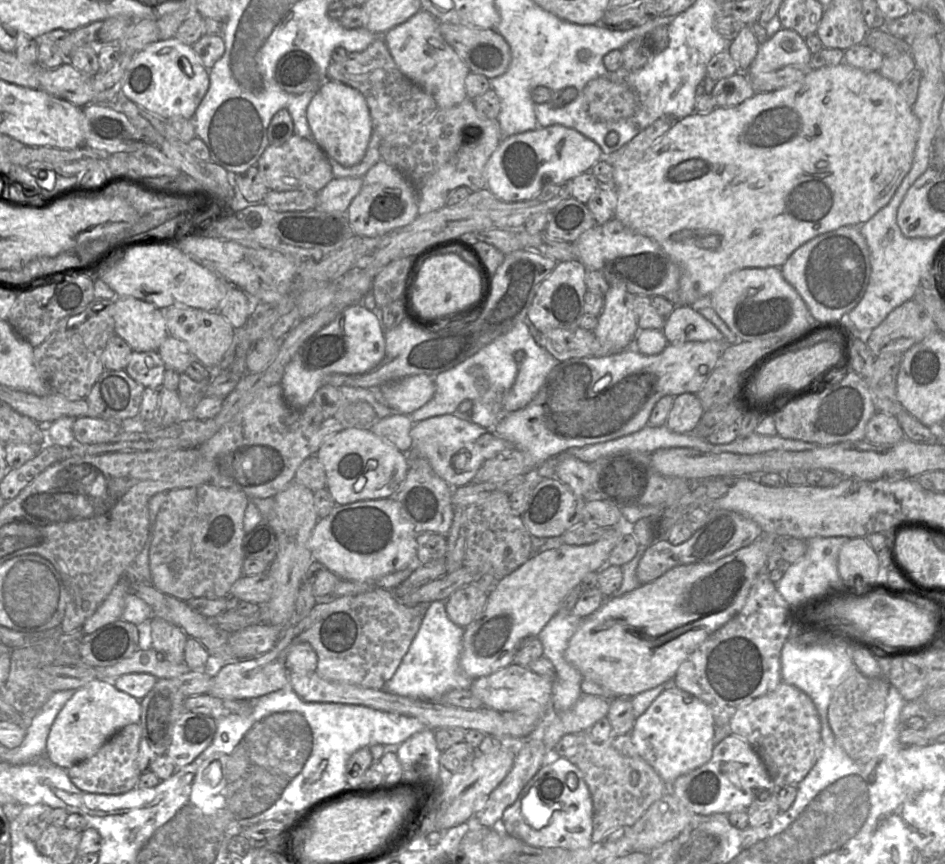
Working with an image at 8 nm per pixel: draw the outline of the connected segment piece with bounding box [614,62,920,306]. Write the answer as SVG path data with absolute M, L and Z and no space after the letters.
M847 63L807 69L803 78L771 92L756 92L734 107L716 107L708 114L693 113L676 120L667 133L652 145L644 157L631 167L614 167L616 208L614 218L630 229L656 241L681 269L680 304L690 306L709 297L733 272L745 268L778 267L810 239L842 226L860 226L885 207L910 171L919 135L920 122L899 84L879 72L865 71Z

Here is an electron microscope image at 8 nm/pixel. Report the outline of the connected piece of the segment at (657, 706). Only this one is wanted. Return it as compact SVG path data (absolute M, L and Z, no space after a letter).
M674 685L664 690L649 708L635 719L630 736L639 755L670 785L681 775L701 767L711 759L715 745L714 731L713 715L706 704Z

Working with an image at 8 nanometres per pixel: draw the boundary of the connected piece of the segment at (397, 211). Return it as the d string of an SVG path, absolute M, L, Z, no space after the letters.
M380 159L362 177L362 187L351 201L346 214L354 236L380 236L410 224L419 215L417 195L399 170Z

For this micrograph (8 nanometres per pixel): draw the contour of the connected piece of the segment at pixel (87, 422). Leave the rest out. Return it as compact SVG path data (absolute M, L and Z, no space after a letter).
M83 416L73 420L72 431L74 442L96 444L111 441L121 430L115 421Z

